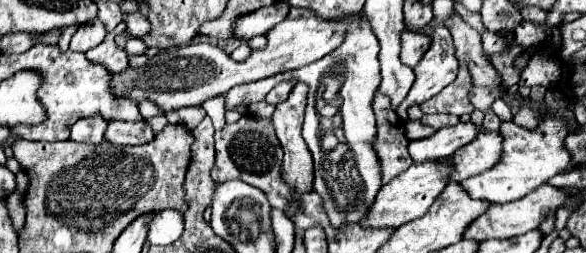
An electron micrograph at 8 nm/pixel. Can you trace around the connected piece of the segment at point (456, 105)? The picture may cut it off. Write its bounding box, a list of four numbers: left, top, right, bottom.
[421,63,475,115]

